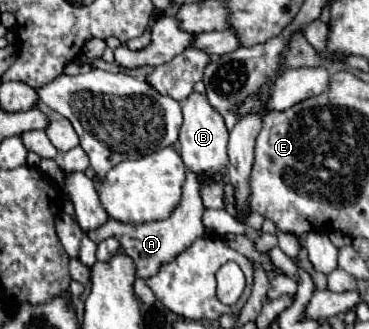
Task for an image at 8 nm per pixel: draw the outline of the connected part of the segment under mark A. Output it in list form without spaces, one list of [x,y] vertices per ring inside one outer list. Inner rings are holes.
[[[187,172],[187,180],[183,186],[183,198],[181,204],[175,208],[175,212],[171,214],[171,218],[161,220],[161,222],[149,222],[149,224],[125,224],[119,220],[109,218],[103,226],[99,226],[97,230],[89,230],[85,232],[85,236],[89,236],[93,242],[97,240],[105,240],[105,238],[117,238],[121,242],[121,246],[125,248],[125,254],[129,254],[135,260],[137,266],[137,276],[139,278],[151,278],[159,272],[159,268],[167,262],[171,262],[175,256],[179,256],[185,248],[189,248],[193,244],[195,238],[205,234],[205,226],[201,222],[201,214],[203,214],[203,202],[199,196],[199,180],[197,174]]]

